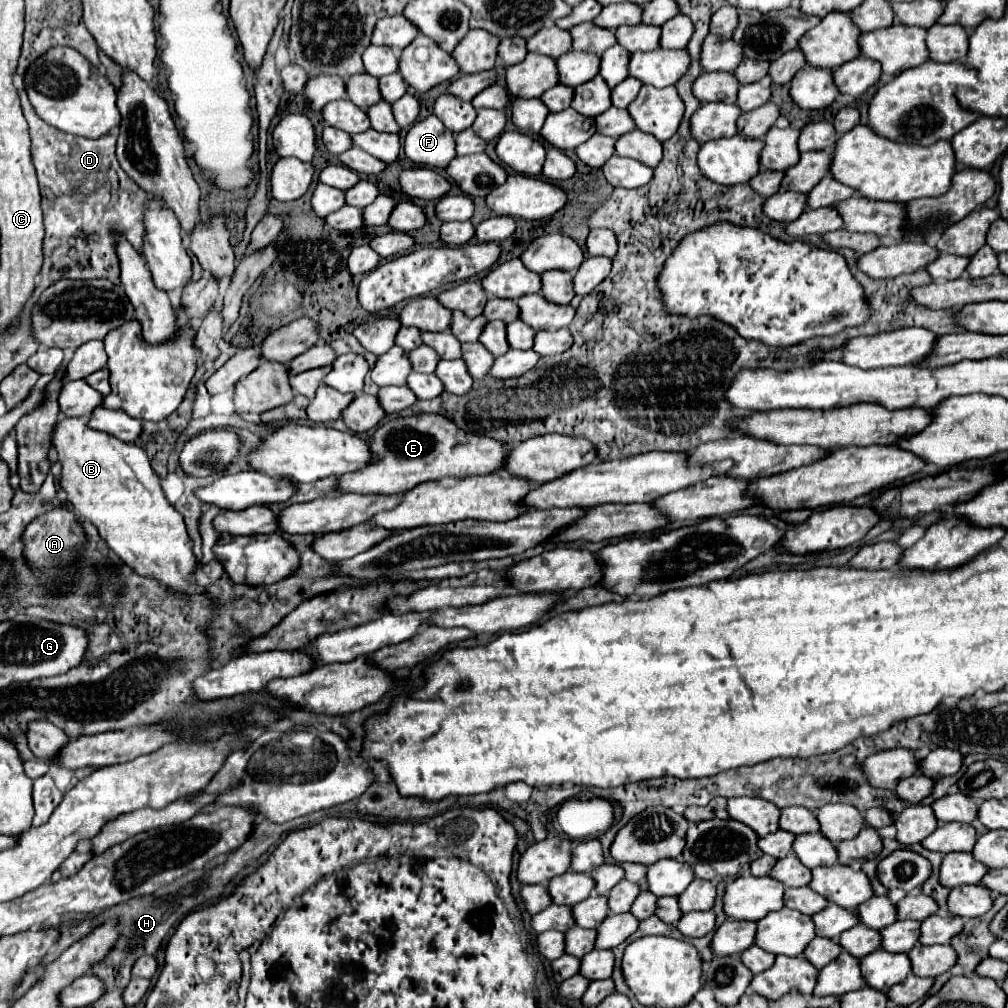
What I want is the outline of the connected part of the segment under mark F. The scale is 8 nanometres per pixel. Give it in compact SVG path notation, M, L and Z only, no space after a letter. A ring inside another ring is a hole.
M432 114L422 122L412 124L404 138L404 154L420 166L446 168L456 156L454 134Z

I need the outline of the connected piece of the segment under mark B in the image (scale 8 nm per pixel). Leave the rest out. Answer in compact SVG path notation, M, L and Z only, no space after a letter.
M64 418L58 422L56 432L52 436L52 444L58 452L58 458L62 462L62 488L68 494L68 502L72 504L74 512L82 518L92 522L100 536L106 540L106 544L130 566L134 572L140 572L142 576L152 576L158 582L164 582L170 590L184 592L188 596L204 594L204 588L194 584L190 576L196 570L196 558L190 548L190 538L186 534L184 520L180 512L166 500L156 472L150 468L150 462L144 454L144 450L132 442L116 440L114 436L108 436L104 432L96 432L86 426L88 418Z

